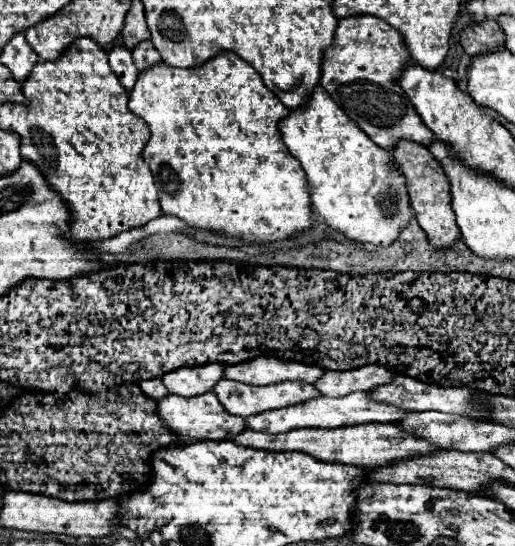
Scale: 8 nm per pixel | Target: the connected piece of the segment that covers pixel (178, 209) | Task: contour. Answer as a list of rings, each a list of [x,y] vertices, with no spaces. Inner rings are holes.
[[[224,51],[208,59],[206,65],[192,69],[170,67],[166,63],[152,65],[152,69],[138,73],[128,97],[128,109],[136,117],[142,117],[152,133],[142,157],[150,165],[166,215],[180,217],[192,227],[224,231],[258,243],[286,239],[312,225],[306,175],[282,143],[274,119],[276,115],[278,121],[286,117],[288,109],[242,57]]]

